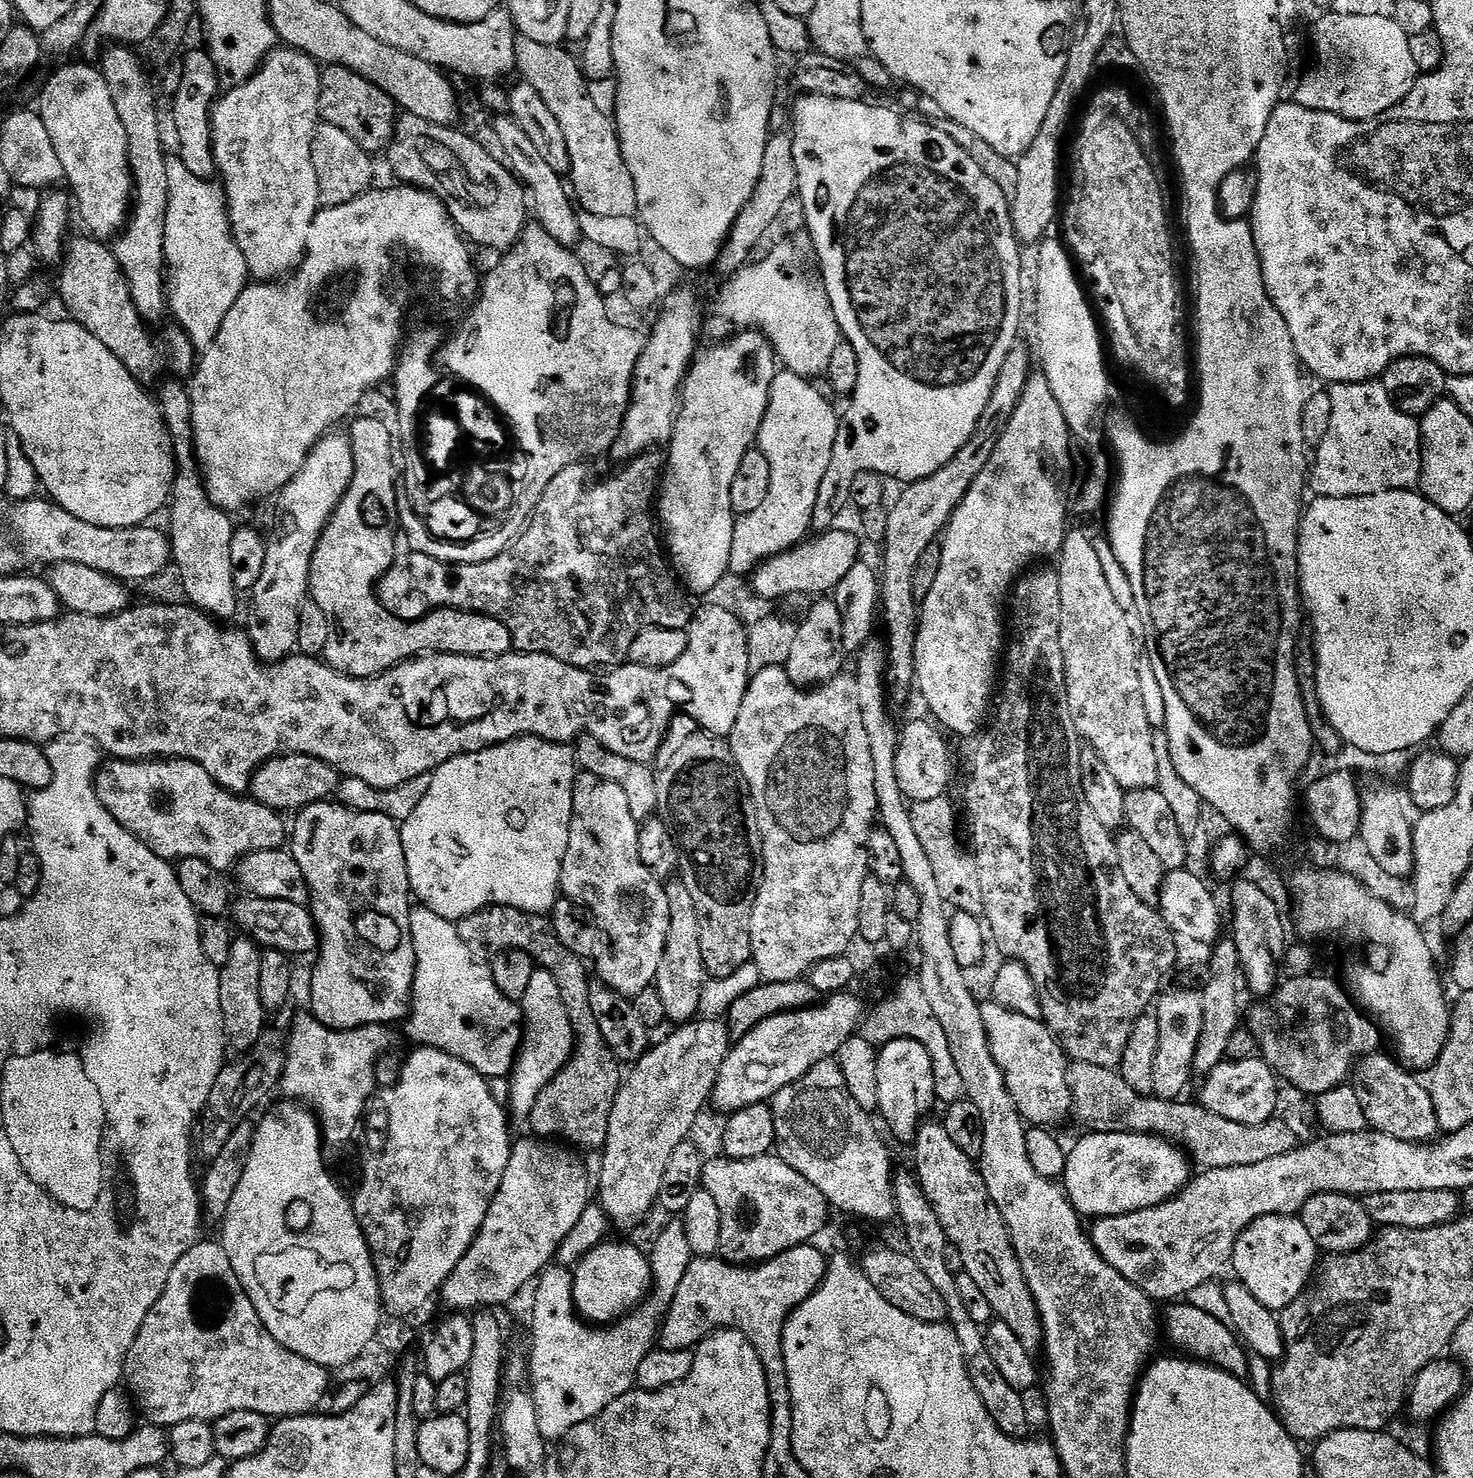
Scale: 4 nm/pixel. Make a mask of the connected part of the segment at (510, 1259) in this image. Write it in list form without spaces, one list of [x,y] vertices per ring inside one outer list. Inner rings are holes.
[[[535,1139],[515,1141],[504,1181],[480,1233],[444,1283],[444,1304],[453,1313],[492,1310],[500,1306],[496,1304],[510,1303],[553,1263],[566,1234],[578,1226],[578,1218],[590,1207],[594,1180],[588,1177],[587,1166],[570,1149],[563,1148],[568,1147],[563,1143]]]

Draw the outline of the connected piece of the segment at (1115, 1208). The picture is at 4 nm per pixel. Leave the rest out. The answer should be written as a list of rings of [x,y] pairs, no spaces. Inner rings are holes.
[[[1094,1131],[1084,1135],[1088,1136],[1082,1137],[1077,1142],[1076,1149],[1068,1152],[1068,1164],[1064,1167],[1062,1177],[1062,1187],[1081,1217],[1121,1216],[1158,1206],[1177,1196],[1189,1180],[1193,1179],[1193,1165],[1189,1157],[1173,1141],[1166,1140],[1163,1136],[1147,1136],[1141,1132]]]

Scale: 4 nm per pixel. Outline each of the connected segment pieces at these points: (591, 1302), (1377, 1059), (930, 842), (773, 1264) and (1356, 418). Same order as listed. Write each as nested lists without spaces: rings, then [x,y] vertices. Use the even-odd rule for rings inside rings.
[[[599,1244],[574,1268],[573,1296],[577,1311],[585,1321],[596,1326],[607,1326],[623,1320],[648,1299],[654,1287],[653,1261],[632,1244]]]
[[[1375,1052],[1372,1053],[1369,1056],[1365,1056],[1364,1059],[1361,1061],[1360,1067],[1359,1067],[1359,1075],[1362,1074],[1362,1082],[1364,1084],[1363,1091],[1366,1095],[1366,1105],[1367,1105],[1367,1114],[1369,1123],[1371,1124],[1371,1127],[1375,1131],[1379,1131],[1382,1133],[1390,1134],[1391,1137],[1398,1138],[1400,1141],[1414,1141],[1416,1143],[1427,1143],[1432,1140],[1434,1140],[1440,1132],[1440,1123],[1438,1122],[1437,1118],[1437,1111],[1434,1110],[1434,1102],[1433,1098],[1431,1098],[1429,1094],[1429,1090],[1427,1088],[1427,1085],[1420,1079],[1420,1081],[1414,1076],[1416,1075],[1411,1069],[1408,1069],[1399,1059],[1396,1059],[1394,1056],[1393,1058],[1382,1054],[1383,1052]]]
[[[948,796],[917,800],[911,805],[914,830],[925,845],[930,862],[940,882],[941,894],[953,909],[980,914],[985,911],[984,878],[975,855],[964,849],[960,841],[960,824],[956,821],[956,808]]]
[[[799,1244],[755,1266],[741,1266],[711,1256],[693,1259],[662,1321],[659,1347],[692,1350],[713,1332],[734,1328],[755,1344],[765,1361],[772,1362],[775,1356],[777,1359],[784,1346],[784,1325],[788,1317],[820,1289],[820,1283],[828,1275],[829,1257],[812,1247],[816,1246]]]
[[[1367,380],[1364,384],[1346,384],[1339,389],[1332,404],[1332,433],[1328,436],[1328,448],[1314,460],[1314,476],[1320,496],[1350,498],[1369,496],[1383,492],[1412,490],[1421,483],[1424,475],[1424,438],[1422,424],[1413,413],[1405,411],[1399,403],[1392,401],[1384,382]]]

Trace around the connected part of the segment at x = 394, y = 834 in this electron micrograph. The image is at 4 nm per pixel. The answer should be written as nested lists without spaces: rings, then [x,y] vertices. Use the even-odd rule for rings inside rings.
[[[321,802],[312,804],[303,809],[302,816],[312,820],[312,860],[320,871],[324,880],[315,881],[314,896],[320,899],[320,912],[318,928],[322,933],[322,943],[318,948],[320,956],[320,969],[316,968],[312,977],[312,1003],[311,1011],[316,1019],[323,1022],[327,1028],[347,1030],[349,1028],[364,1028],[368,1024],[382,1024],[392,1026],[395,1020],[403,1021],[409,1015],[414,1003],[414,989],[416,986],[416,946],[412,937],[412,914],[414,911],[414,893],[412,879],[408,873],[408,858],[404,849],[404,833],[397,821],[391,820],[384,812],[359,812],[339,802]]]

